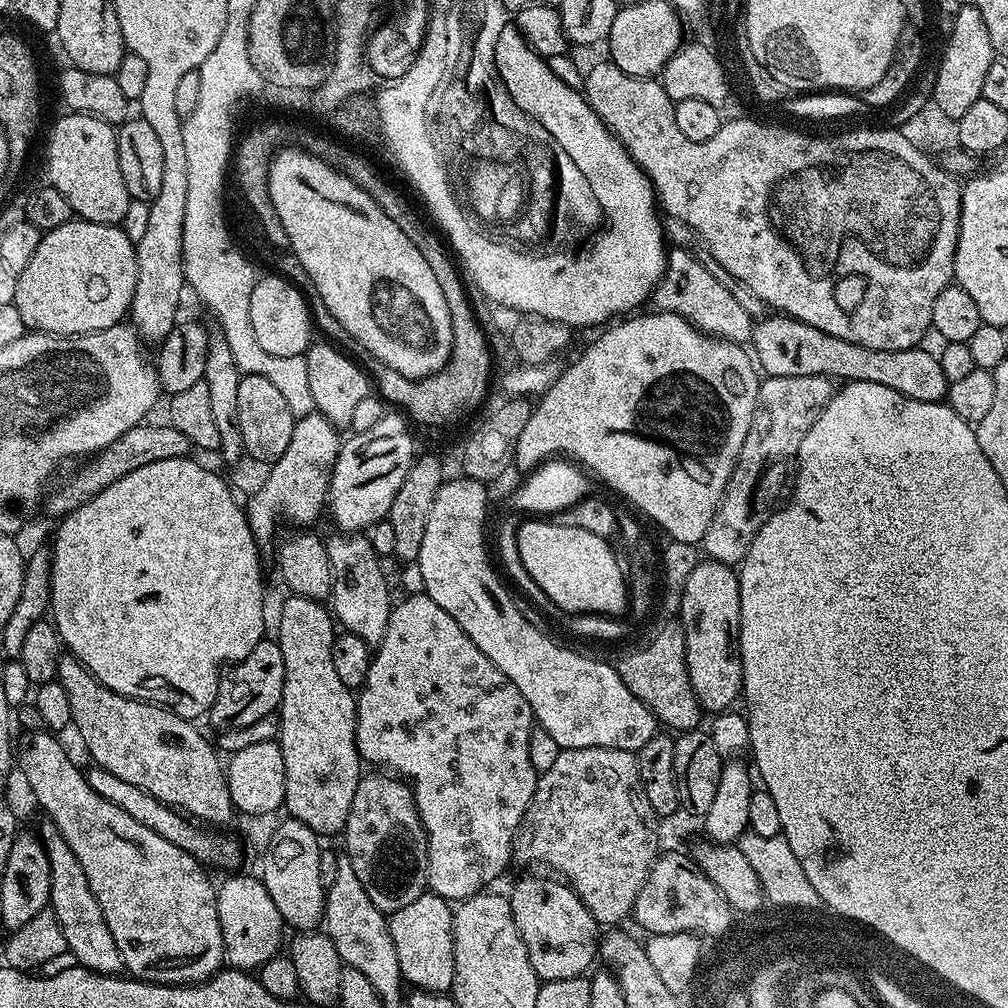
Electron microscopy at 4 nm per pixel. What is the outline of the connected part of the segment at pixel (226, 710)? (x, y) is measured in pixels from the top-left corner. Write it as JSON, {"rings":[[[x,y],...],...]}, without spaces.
{"rings":[[[271,638],[260,640],[258,646],[254,646],[254,650],[246,654],[246,658],[235,661],[221,675],[220,689],[212,703],[210,719],[217,724],[217,729],[223,730],[250,726],[250,722],[258,722],[258,718],[276,712],[282,698],[285,674],[286,666],[282,662],[279,643]]]}

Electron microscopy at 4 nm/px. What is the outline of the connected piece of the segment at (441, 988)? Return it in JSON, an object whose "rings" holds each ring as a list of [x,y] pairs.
{"rings":[[[426,890],[414,902],[402,906],[402,910],[388,916],[390,938],[394,938],[394,946],[398,950],[398,966],[402,970],[405,981],[413,989],[422,992],[447,993],[454,982],[454,934],[452,933],[453,905],[443,900],[437,892]]]}

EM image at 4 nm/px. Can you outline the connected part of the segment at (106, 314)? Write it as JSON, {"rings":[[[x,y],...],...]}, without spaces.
{"rings":[[[73,218],[57,229],[45,231],[38,242],[38,250],[34,250],[34,258],[30,258],[26,270],[16,278],[16,299],[14,301],[18,314],[22,314],[25,329],[33,332],[49,332],[52,336],[85,336],[87,332],[106,330],[110,326],[121,323],[129,315],[134,286],[136,285],[136,246],[133,237],[123,232],[123,227],[114,224],[95,224],[89,220]]]}

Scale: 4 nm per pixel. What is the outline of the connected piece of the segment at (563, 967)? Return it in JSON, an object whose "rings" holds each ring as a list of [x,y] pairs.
{"rings":[[[524,876],[516,884],[516,889],[510,892],[510,899],[512,901],[512,913],[514,914],[514,922],[518,926],[520,931],[520,937],[522,942],[526,946],[526,954],[530,954],[530,966],[534,966],[537,976],[540,977],[541,981],[545,980],[561,980],[562,978],[574,978],[575,976],[583,976],[589,970],[588,967],[592,964],[592,959],[595,961],[598,956],[598,925],[596,919],[590,914],[590,910],[586,910],[586,906],[578,898],[578,894],[575,890],[570,887],[563,879],[551,878],[547,880],[544,876]]]}

